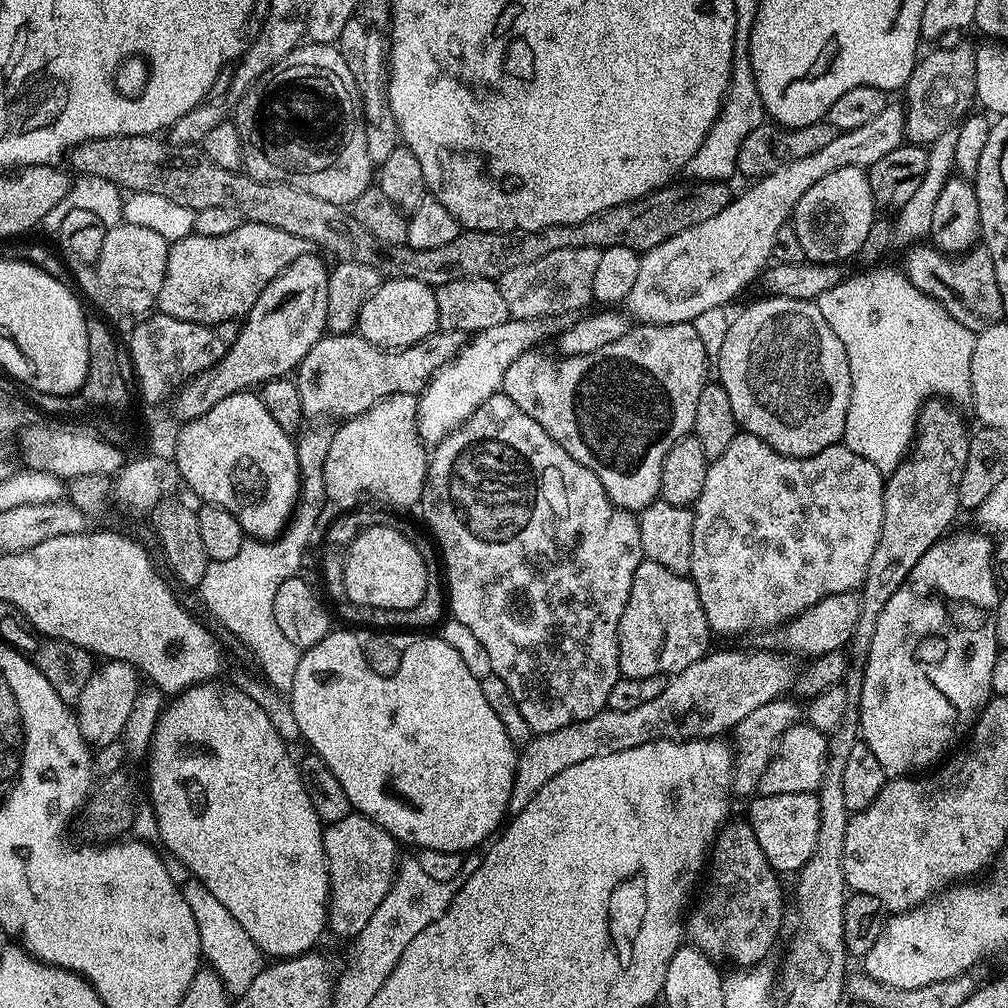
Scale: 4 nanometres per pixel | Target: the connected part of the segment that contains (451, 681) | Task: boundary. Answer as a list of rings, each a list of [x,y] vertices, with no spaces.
[[[336,630],[329,632],[328,636],[322,638],[322,642],[318,642],[313,648],[303,649],[290,691],[292,716],[296,719],[297,730],[312,747],[309,749],[320,756],[322,762],[326,762],[326,766],[330,766],[334,778],[338,778],[342,785],[342,790],[346,790],[346,798],[350,798],[353,809],[361,816],[370,818],[375,824],[382,826],[382,830],[389,832],[401,845],[413,844],[413,849],[416,850],[429,848],[467,854],[479,849],[479,844],[483,845],[505,823],[509,815],[508,803],[514,786],[518,748],[510,742],[506,730],[502,730],[498,714],[490,710],[490,702],[486,702],[486,694],[482,694],[481,680],[470,674],[470,669],[462,663],[462,657],[451,646],[446,646],[443,635],[424,634],[420,637],[424,644],[416,643],[416,648],[408,652],[408,660],[404,660],[404,672],[400,672],[396,680],[376,680],[376,676],[372,676],[372,672],[364,668],[364,660],[360,660],[360,648],[356,648],[356,640],[352,640],[352,635],[339,636]]]

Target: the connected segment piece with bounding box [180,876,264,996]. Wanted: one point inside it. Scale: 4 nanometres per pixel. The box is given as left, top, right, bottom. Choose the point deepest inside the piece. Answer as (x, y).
(226, 948)

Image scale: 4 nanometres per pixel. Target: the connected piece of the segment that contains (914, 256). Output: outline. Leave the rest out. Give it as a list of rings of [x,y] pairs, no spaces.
[[[916,242],[909,248],[902,265],[905,278],[922,294],[933,296],[954,322],[962,322],[966,330],[978,333],[1005,319],[998,278],[994,278],[994,258],[987,248],[977,246],[963,254],[940,252],[928,242]]]

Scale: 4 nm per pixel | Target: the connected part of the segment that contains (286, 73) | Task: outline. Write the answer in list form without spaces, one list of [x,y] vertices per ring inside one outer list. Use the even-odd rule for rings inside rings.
[[[301,43],[278,66],[274,66],[239,101],[234,115],[236,129],[244,147],[243,171],[268,184],[289,184],[326,198],[341,206],[350,206],[374,184],[374,165],[367,154],[363,106],[354,76],[346,66],[336,44]]]

